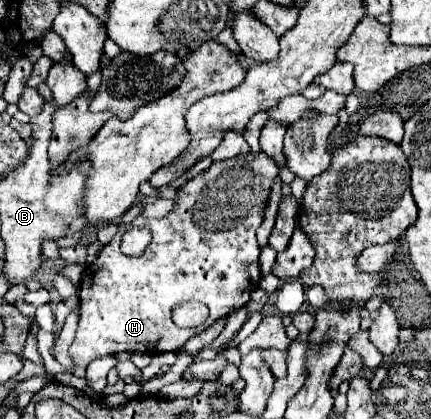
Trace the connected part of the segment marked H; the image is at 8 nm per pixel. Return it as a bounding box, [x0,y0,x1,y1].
[70,152,280,368]

